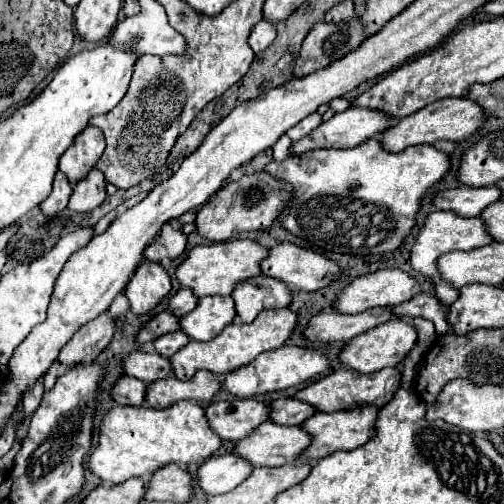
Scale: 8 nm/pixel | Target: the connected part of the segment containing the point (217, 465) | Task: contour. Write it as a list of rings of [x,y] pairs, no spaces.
[[[231,453],[205,461],[199,467],[197,479],[203,491],[207,491],[209,495],[221,495],[241,485],[251,475],[251,471],[253,465],[247,459]]]

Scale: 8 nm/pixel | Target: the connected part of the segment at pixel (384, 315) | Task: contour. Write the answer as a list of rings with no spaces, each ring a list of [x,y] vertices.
[[[373,307],[357,315],[345,315],[337,311],[319,313],[311,319],[309,327],[305,329],[305,337],[311,341],[349,341],[381,323],[387,323],[395,317],[389,307]]]

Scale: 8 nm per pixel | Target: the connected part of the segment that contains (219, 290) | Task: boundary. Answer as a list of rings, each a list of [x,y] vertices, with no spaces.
[[[235,239],[225,243],[197,245],[189,251],[187,259],[177,267],[177,279],[183,287],[193,289],[199,297],[205,295],[231,295],[237,283],[261,275],[259,263],[269,255],[269,247],[259,245],[255,239]]]

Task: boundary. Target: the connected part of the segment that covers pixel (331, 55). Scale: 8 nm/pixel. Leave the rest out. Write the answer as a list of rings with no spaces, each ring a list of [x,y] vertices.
[[[355,15],[349,25],[327,25],[317,23],[305,37],[299,57],[295,61],[293,79],[307,77],[319,69],[329,67],[333,61],[355,51],[365,37],[361,37],[361,19]]]

